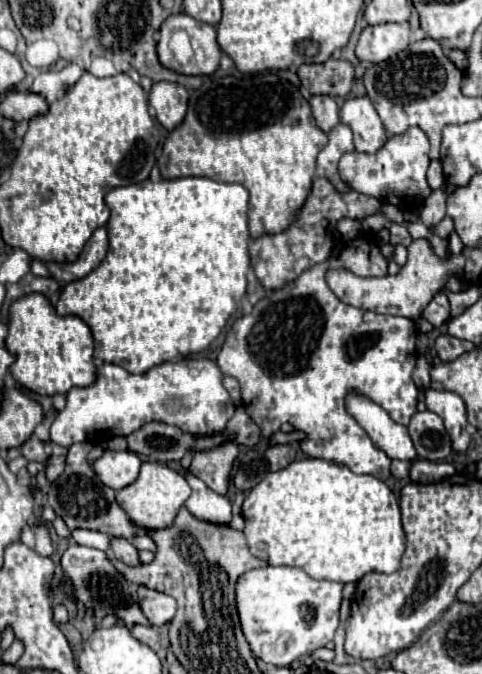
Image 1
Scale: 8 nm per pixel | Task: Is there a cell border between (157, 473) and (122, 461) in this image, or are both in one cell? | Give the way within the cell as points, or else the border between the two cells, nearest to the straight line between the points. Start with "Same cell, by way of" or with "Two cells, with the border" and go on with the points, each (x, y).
Two cells, with the border (115, 491), (122, 490), (122, 488), (126, 488), (126, 486), (130, 486), (132, 482), (135, 482), (136, 478), (140, 475), (140, 468), (145, 461)

